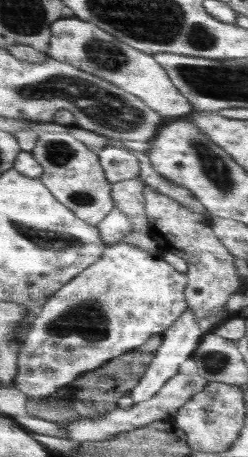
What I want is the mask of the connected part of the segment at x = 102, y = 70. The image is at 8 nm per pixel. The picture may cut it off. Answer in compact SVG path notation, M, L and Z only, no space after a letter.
M75 16L61 18L50 27L51 37L48 43L48 55L57 61L70 63L83 71L105 79L142 99L153 111L166 119L178 119L188 116L194 107L169 80L167 72L157 63L151 54L137 51L118 41L110 33L99 29L89 21Z

